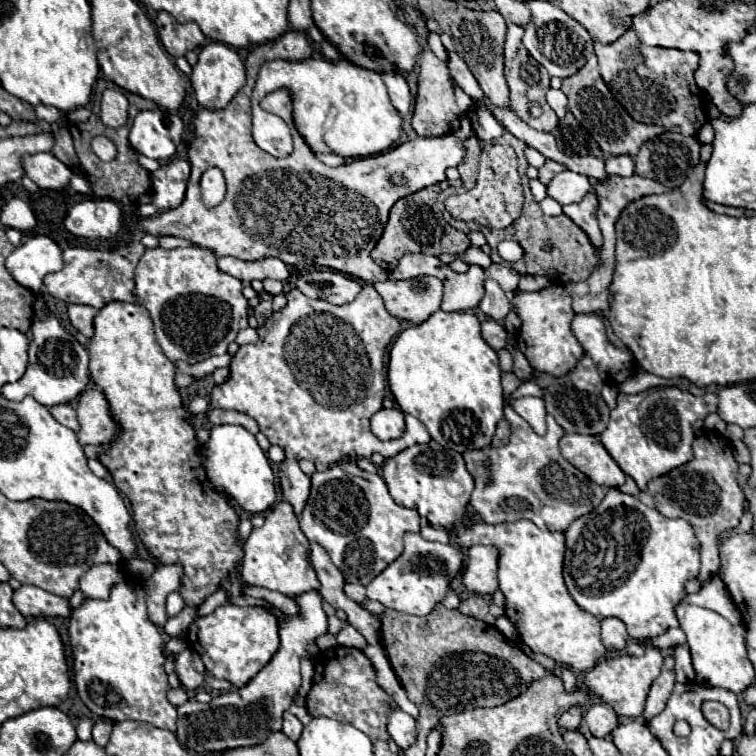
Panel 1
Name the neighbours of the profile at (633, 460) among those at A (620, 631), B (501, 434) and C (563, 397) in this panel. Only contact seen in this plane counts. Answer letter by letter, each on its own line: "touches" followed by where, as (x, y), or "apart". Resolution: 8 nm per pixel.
A: apart
B: apart
C: touches (606, 424)

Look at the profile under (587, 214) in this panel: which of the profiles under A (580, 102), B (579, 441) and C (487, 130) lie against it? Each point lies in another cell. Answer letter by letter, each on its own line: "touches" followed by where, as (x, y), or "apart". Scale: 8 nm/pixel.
A: apart
B: apart
C: apart

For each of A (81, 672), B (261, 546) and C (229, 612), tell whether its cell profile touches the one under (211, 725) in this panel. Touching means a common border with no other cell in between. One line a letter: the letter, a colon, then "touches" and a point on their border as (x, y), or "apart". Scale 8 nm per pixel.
A: touches (176, 720)
B: touches (300, 594)
C: touches (268, 660)

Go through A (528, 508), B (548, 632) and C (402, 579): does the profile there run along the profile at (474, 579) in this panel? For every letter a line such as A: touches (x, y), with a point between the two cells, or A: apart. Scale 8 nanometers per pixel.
A: apart
B: touches (498, 557)
C: touches (464, 563)

